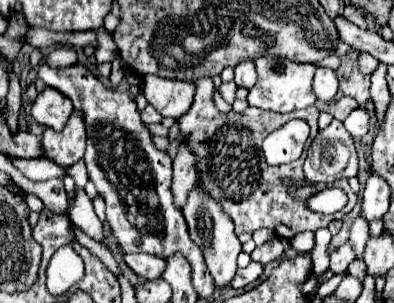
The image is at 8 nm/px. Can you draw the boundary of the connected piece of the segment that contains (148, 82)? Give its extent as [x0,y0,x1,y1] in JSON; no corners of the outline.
[144,76,196,120]

